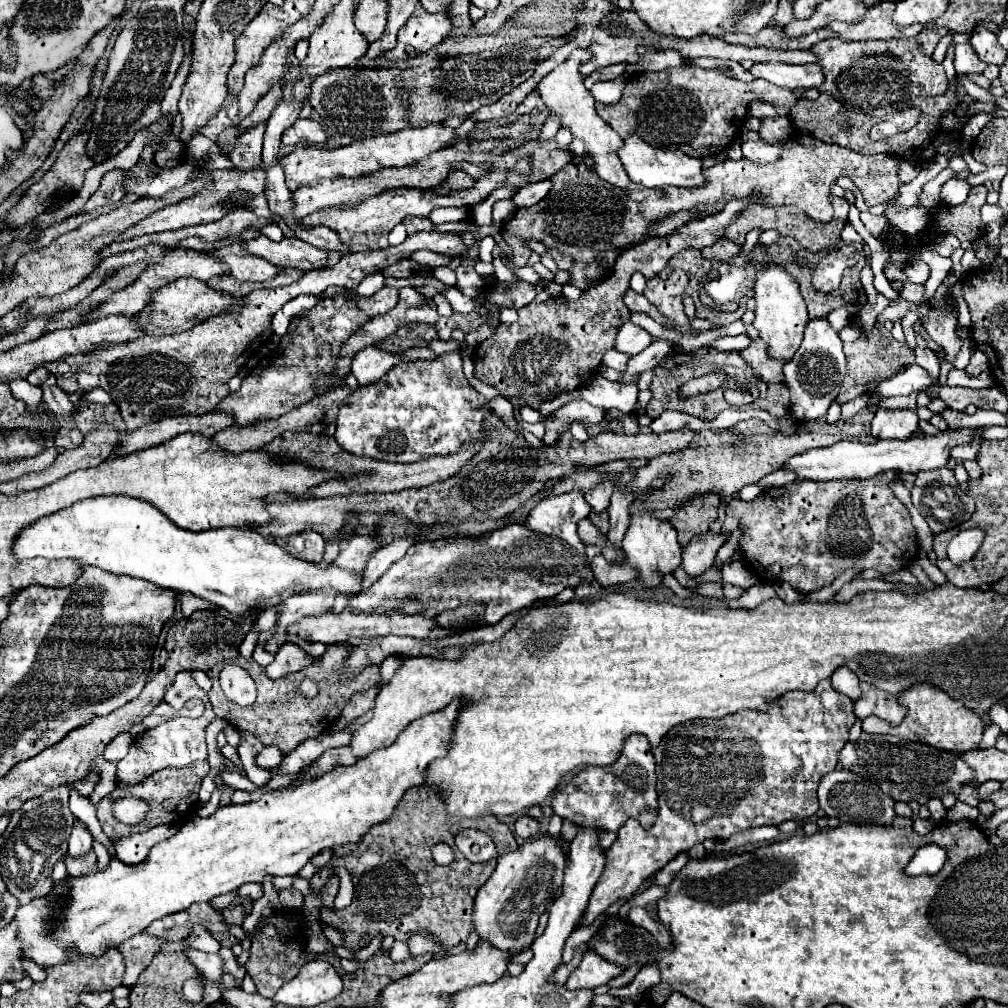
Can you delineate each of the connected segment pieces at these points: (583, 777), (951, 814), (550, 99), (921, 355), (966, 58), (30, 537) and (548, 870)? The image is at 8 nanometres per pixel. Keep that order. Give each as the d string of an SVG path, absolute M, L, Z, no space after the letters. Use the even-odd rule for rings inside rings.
M629 735L625 739L619 759L611 767L585 767L577 777L571 779L555 797L551 807L563 819L577 823L579 827L603 827L605 831L619 831L629 817L639 819L643 827L655 821L657 791L655 791L655 757L651 745L643 735ZM567 803L567 809L565 809Z
M957 801L951 809L947 809L947 821L951 821L951 823L957 823L957 821L975 821L975 817L979 815L979 809L975 807L969 807L969 805L965 805L965 803L961 803L961 801Z
M575 49L567 61L563 61L561 65L557 65L551 73L547 73L539 85L537 91L545 103L545 107L549 109L549 117L559 117L561 127L567 127L575 139L581 139L585 143L585 153L593 159L593 167L597 171L597 175L605 181L609 181L611 185L619 187L627 191L630 179L625 171L619 157L617 157L617 149L621 147L621 137L597 115L595 111L595 99L591 95L589 89L585 89L583 85L583 75L579 75L579 67L583 63L591 61L591 51L587 49Z
M917 335L917 347L915 347L915 355L917 355L915 363L917 363L919 367L923 367L923 369L929 373L929 377L931 377L935 383L939 383L941 361L937 359L937 355L935 355L931 349L927 349L925 341L923 341L919 335Z
M961 43L961 45L955 45L955 71L957 73L965 73L965 75L971 75L971 73L983 73L987 67L987 63L983 63L971 43Z
M125 495L91 497L35 521L19 533L13 553L21 561L31 557L75 559L115 575L139 577L157 587L173 589L179 595L191 593L201 597L235 617L253 615L261 601L275 605L279 595L295 587L299 587L301 593L331 587L337 595L345 597L347 607L353 593L363 589L363 573L295 559L257 531L221 527L191 533L175 527L165 515L159 515L159 509L151 503Z
M539 833L535 839L525 839L515 851L499 857L493 875L477 891L473 907L473 933L509 955L529 949L535 939L539 917L547 911L563 883L563 869L567 861L563 843L563 837Z

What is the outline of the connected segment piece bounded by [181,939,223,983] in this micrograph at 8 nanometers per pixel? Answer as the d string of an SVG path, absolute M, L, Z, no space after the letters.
M181 939L183 945L183 953L187 955L187 959L197 967L201 979L205 983L221 983L223 977L223 957L219 953L203 953L197 951L189 945L187 939Z

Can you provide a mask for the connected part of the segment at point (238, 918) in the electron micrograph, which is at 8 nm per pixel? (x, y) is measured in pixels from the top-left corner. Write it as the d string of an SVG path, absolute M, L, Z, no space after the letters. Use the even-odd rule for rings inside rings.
M238 905L237 907L231 910L230 909L223 910L222 916L224 923L241 926L247 915L244 911L244 906Z

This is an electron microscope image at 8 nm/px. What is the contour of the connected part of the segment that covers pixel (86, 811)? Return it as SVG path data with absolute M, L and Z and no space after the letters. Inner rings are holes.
M71 789L71 799L69 799L69 809L71 813L81 819L83 823L87 823L87 829L93 833L95 839L99 839L109 851L111 851L111 841L107 839L107 835L103 833L99 821L97 821L97 815L95 815L95 807L89 803L89 799L83 799L75 789Z

